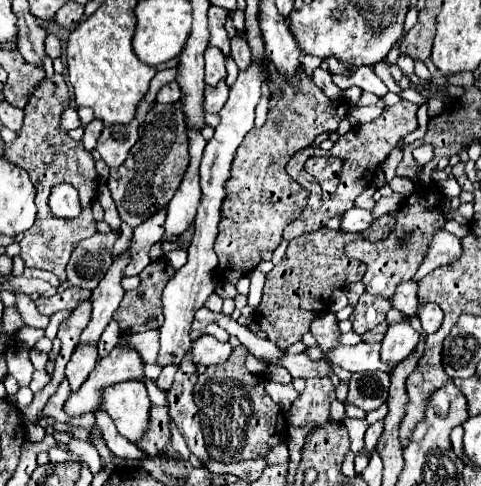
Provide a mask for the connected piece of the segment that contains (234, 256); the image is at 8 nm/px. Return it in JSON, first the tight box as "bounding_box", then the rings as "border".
{"bounding_box":[214,74,350,284],"border":[[[272,74],[268,86],[274,94],[270,100],[268,122],[262,128],[254,128],[236,150],[232,178],[228,182],[222,206],[220,230],[214,242],[218,256],[216,274],[220,280],[228,280],[232,284],[258,266],[262,260],[262,250],[274,252],[278,248],[284,226],[296,220],[306,206],[308,192],[292,176],[288,176],[284,168],[290,156],[300,148],[310,146],[320,132],[334,132],[350,108],[344,100],[328,100],[326,94],[304,74],[300,80],[300,90],[292,90],[284,78],[280,78],[280,74]]]}

